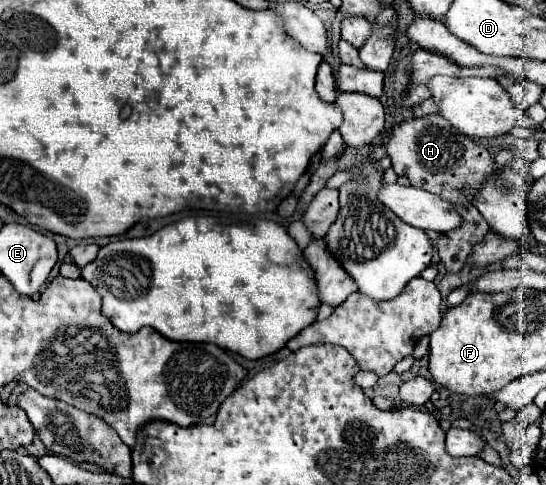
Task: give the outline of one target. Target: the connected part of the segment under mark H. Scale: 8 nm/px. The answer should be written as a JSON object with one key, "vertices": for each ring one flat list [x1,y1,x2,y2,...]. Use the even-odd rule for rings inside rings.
{"vertices":[[431,114,421,120,403,122,391,134,387,142,387,154,399,176,407,176,411,186,433,192,439,198,447,200,463,218,463,224,459,228,439,234,439,238,433,244,446,270,454,273,460,272,466,264,472,247,480,242,481,236,489,230,485,218,473,206,469,196,473,190,479,190,487,182,491,172,497,170,493,156,487,152,485,146,477,144,473,138,467,138,455,132,451,124,447,124,447,120,443,120,439,114],[453,249,459,250,459,255,452,254]]}

